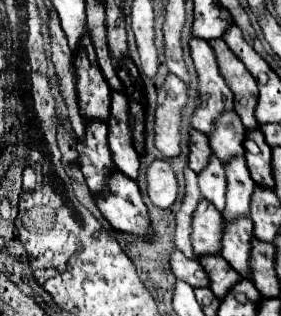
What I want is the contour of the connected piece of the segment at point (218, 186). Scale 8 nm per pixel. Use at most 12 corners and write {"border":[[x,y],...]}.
{"border":[[211,155],[197,175],[199,189],[219,211],[225,207],[223,163]]}

